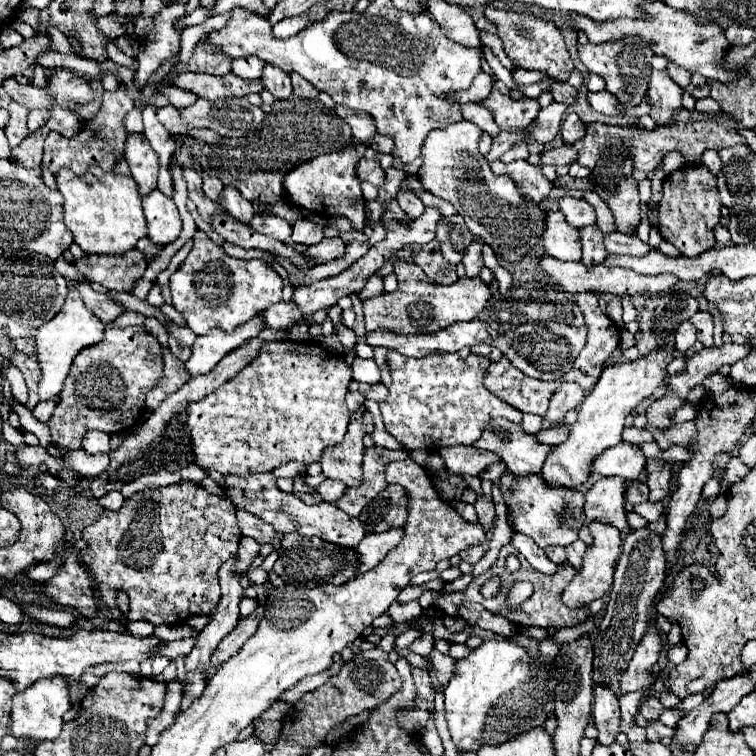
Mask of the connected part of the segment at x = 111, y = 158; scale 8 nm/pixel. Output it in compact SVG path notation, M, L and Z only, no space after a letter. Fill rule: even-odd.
M119 84L115 92L103 90L101 110L93 118L85 120L81 124L81 130L75 136L67 138L67 136L61 136L59 132L47 134L41 168L51 170L53 174L57 174L61 168L69 168L75 174L83 174L89 170L89 166L99 166L105 172L113 172L115 164L123 158L123 152L125 152L127 132L125 132L123 120L125 120L125 114L131 112L133 108L135 108L135 100L127 94L127 88L123 84Z

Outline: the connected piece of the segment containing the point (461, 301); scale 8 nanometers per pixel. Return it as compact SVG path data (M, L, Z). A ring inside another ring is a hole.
M395 260L393 270L397 274L399 288L395 292L383 292L383 294L363 302L367 332L375 332L375 330L383 328L383 330L389 330L395 334L405 334L405 336L431 334L431 332L447 328L455 322L473 320L485 308L485 304L491 296L489 284L485 284L481 278L463 276L451 288L447 288L447 286L441 286L441 284L435 284L433 280L429 280L415 262Z

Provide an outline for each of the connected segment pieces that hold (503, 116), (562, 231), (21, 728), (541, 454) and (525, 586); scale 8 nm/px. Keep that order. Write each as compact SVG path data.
M497 88L491 90L489 98L483 100L483 104L495 112L495 122L499 124L499 128L509 128L509 130L527 126L541 110L537 98L513 100L511 96L501 94Z
M545 210L545 228L541 234L541 244L549 256L555 256L565 262L581 260L579 230L569 226L559 210Z
M45 678L37 680L29 688L17 692L13 696L13 712L11 712L11 734L15 738L25 738L29 742L43 742L53 740L59 736L63 726L63 714L71 708L69 694L67 694L67 680L65 678Z
M493 418L473 446L495 452L517 476L539 474L545 456L553 450L553 446L541 444L533 434L527 434L521 424L505 418Z
M517 582L511 592L509 592L509 604L513 606L521 606L533 592L533 586L529 582Z

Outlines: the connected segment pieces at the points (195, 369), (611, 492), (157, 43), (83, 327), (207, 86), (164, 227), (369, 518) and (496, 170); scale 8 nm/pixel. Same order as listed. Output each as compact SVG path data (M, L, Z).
M255 316L253 320L249 320L249 324L241 324L241 328L237 328L237 332L231 332L231 334L207 332L203 336L197 336L197 340L193 344L193 356L185 364L189 378L209 374L213 370L213 366L227 352L231 352L233 348L239 348L245 340L257 336L257 332L261 332L261 328L263 328L263 324Z
M601 478L585 494L585 518L587 522L605 520L615 524L623 534L631 532L627 512L623 508L623 482L621 478Z
M175 2L165 6L154 19L154 27L146 41L140 46L137 56L138 68L135 74L135 88L143 90L149 76L167 60L179 54L181 30L175 28L175 22L185 16L185 2Z
M69 292L67 294L67 300L65 300L65 306L63 310L49 322L45 322L41 328L37 328L37 338L35 338L35 356L37 356L37 364L39 364L39 370L41 370L41 380L39 380L39 400L45 402L45 400L57 400L61 388L63 388L63 382L65 382L65 376L71 368L71 362L73 362L73 356L89 346L89 344L97 344L101 342L103 338L103 332L105 332L105 324L99 322L83 304L83 300L79 298L79 294L75 292Z
M183 72L171 78L175 86L187 88L195 92L201 98L215 100L215 98L225 98L225 96L247 96L251 92L263 92L265 86L261 80L243 80L235 76L233 72L225 76L211 76L211 74L195 74L195 72Z
M159 188L143 196L143 212L147 218L147 238L155 244L171 244L181 232L181 218L175 202Z
M387 486L379 492L369 506L363 508L359 520L365 522L367 532L385 532L389 528L397 528L405 524L409 514L409 498L405 488Z
M495 160L495 162L489 162L489 166L491 166L493 174L509 176L515 182L517 190L521 192L521 196L527 198L527 202L531 200L531 202L539 204L551 192L551 182L541 174L541 168L533 166L525 160L517 160L517 162L509 162L509 164Z

